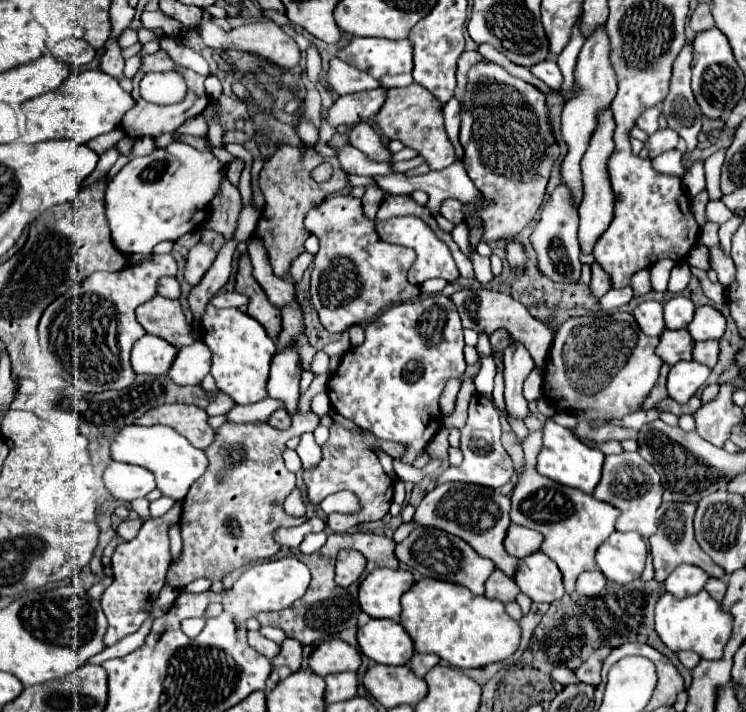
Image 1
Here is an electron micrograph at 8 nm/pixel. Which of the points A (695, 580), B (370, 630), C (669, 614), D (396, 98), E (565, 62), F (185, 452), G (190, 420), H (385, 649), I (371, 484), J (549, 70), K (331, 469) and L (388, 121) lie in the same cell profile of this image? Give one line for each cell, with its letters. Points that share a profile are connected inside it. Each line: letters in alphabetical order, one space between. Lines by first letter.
A
B H
C
D L
E
F
G
I K
J

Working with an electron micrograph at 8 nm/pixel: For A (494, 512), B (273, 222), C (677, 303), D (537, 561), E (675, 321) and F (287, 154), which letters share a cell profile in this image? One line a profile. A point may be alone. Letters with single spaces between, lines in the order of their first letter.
A
B F
C E
D

